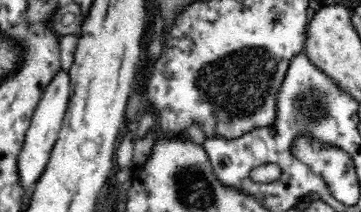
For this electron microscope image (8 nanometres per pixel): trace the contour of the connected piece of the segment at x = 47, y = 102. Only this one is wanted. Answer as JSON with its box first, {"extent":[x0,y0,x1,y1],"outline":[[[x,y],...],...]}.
{"extent":[18,68,70,196],"outline":[[[59,68],[55,77],[48,83],[44,94],[38,103],[34,116],[31,119],[31,125],[25,134],[24,146],[18,158],[18,173],[20,173],[21,180],[23,180],[23,188],[29,196],[29,192],[34,188],[38,178],[42,174],[47,160],[50,156],[52,147],[56,140],[58,140],[59,132],[70,102],[70,77],[69,72]]]}

